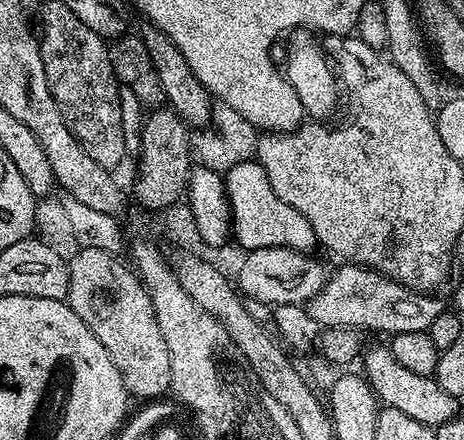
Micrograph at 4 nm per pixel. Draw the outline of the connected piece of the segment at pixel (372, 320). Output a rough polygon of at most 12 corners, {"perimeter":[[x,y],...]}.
{"perimeter":[[343,263],[308,301],[322,328],[425,332],[434,294]]}

